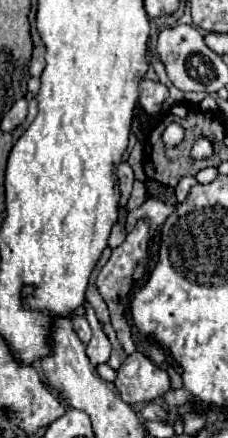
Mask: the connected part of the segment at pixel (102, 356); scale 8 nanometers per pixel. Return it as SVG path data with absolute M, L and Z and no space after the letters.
M87 316L87 318L89 318L89 324L91 324L91 330L93 330L93 338L87 344L87 356L89 356L93 366L99 366L99 364L105 364L109 360L111 344L109 344L99 320L95 316Z

